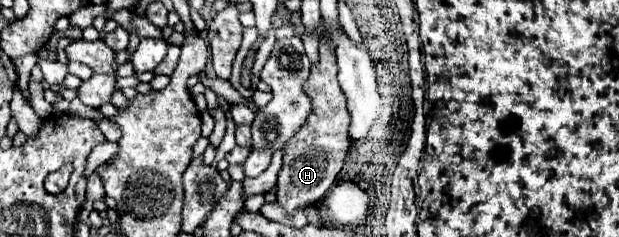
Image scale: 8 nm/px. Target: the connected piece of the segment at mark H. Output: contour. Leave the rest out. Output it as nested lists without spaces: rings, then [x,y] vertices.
[[[320,39],[320,61],[310,67],[310,75],[304,83],[304,93],[310,97],[312,111],[304,125],[296,131],[292,141],[284,145],[284,159],[282,169],[278,173],[278,203],[288,211],[294,213],[296,209],[304,209],[316,203],[336,181],[348,147],[348,109],[344,91],[336,79],[336,55],[328,39]]]

